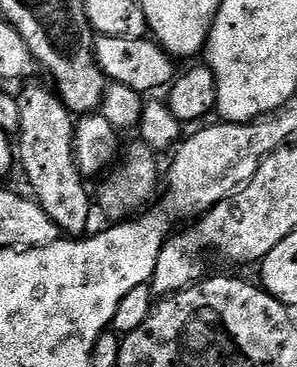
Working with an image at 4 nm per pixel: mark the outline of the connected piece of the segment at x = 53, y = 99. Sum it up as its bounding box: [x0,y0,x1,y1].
[16,84,94,236]

